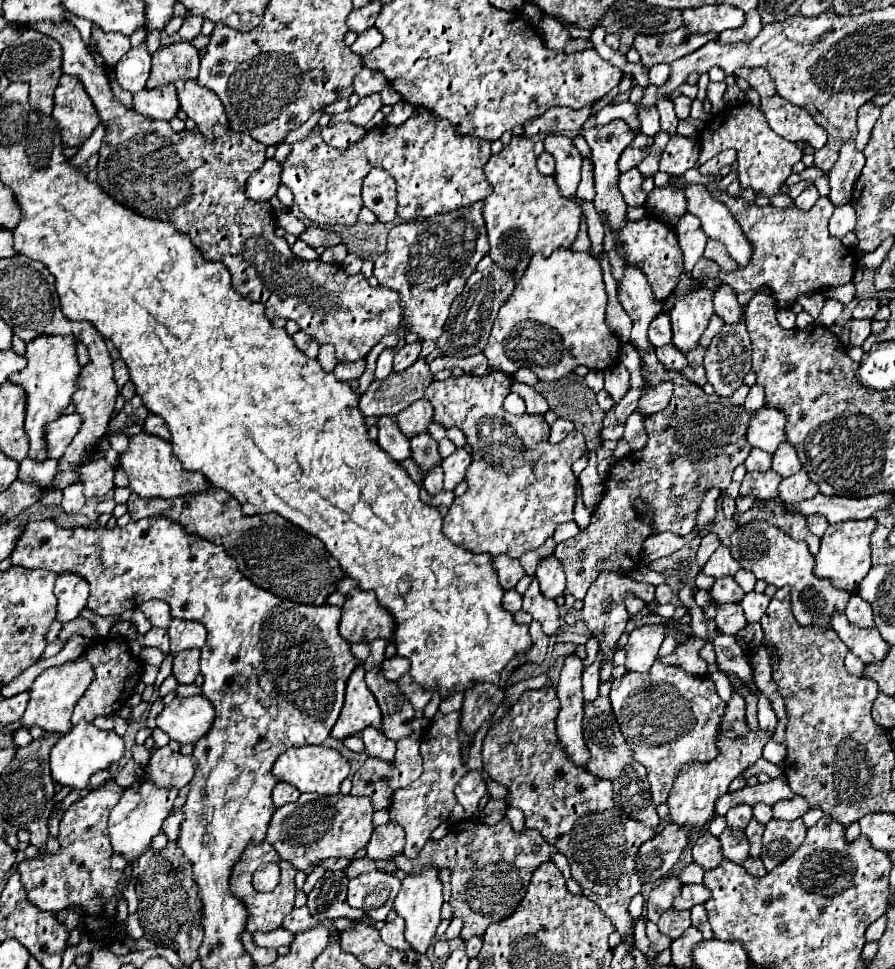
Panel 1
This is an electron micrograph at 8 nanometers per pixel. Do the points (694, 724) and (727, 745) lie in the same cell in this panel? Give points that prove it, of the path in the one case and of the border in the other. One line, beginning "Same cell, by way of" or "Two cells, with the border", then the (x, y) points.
Two cells, with the border (685, 765), (693, 761), (708, 763), (718, 755), (715, 741), (720, 735), (720, 726), (722, 725), (722, 716), (724, 716), (726, 711), (726, 703)

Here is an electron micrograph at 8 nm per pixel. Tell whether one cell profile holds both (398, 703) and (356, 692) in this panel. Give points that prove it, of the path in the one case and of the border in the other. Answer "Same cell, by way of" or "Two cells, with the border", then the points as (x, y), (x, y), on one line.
Two cells, with the border (363, 664), (366, 684), (376, 697), (381, 710), (381, 729)

